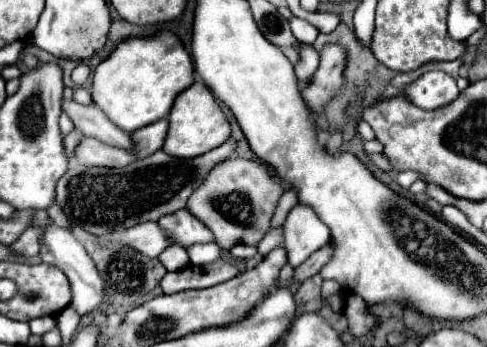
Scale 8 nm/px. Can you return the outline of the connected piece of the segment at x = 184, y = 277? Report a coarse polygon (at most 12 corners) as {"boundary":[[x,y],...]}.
{"boundary":[[226,259],[166,273],[166,295],[230,281],[240,269]]}

